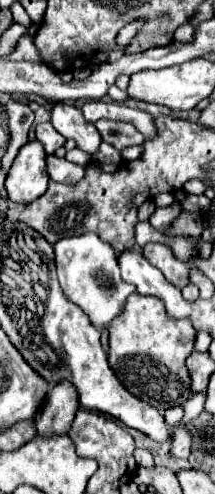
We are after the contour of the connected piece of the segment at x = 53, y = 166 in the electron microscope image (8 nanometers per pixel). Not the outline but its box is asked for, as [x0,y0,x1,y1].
[47,155,85,183]

